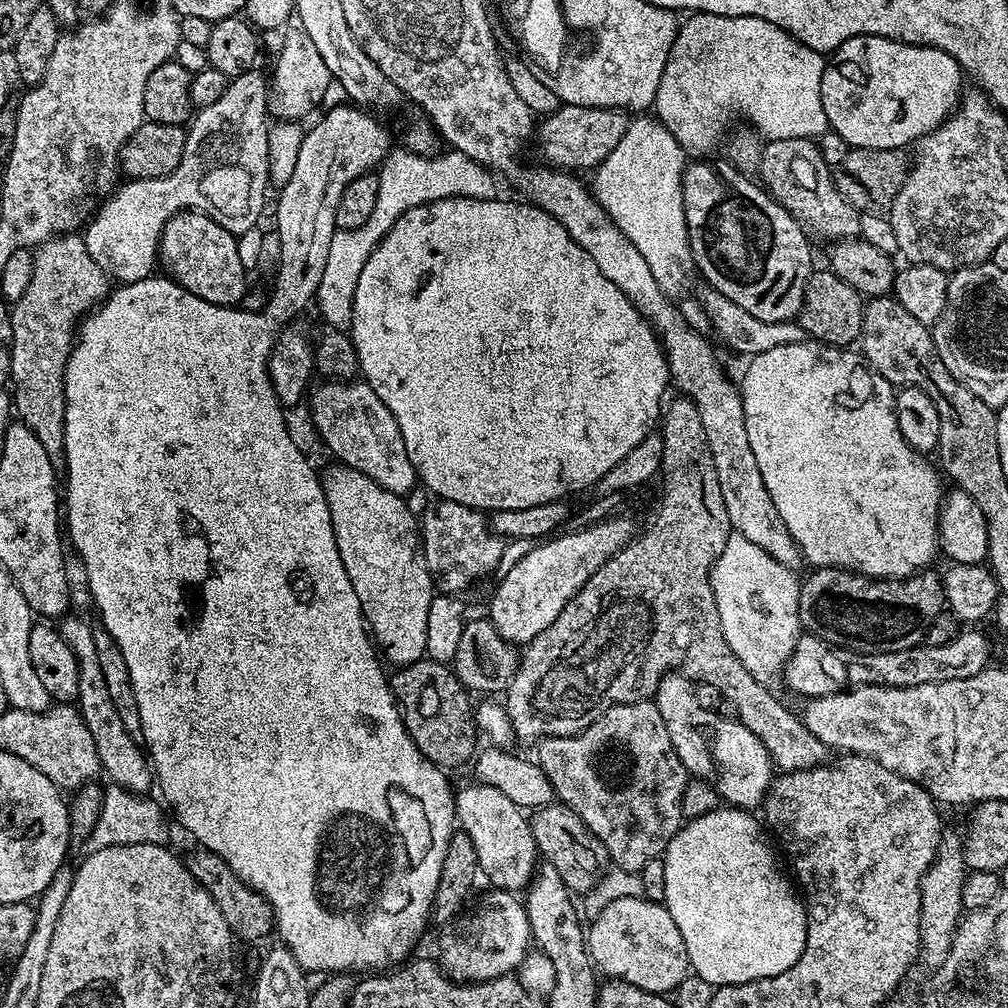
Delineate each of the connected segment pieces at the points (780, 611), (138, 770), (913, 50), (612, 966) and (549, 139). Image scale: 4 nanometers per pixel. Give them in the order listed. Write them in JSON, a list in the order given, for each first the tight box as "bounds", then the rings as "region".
[{"bounds":[712,534,801,685],"region":[[[739,534],[728,537],[726,550],[712,563],[712,589],[714,602],[718,606],[718,618],[722,622],[722,634],[734,650],[738,662],[754,674],[754,678],[764,684],[771,685],[771,680],[781,679],[784,663],[792,656],[798,637],[801,635],[800,615],[798,614],[798,598],[800,597],[800,580],[797,573],[782,562],[770,558],[762,546],[754,546],[750,538]]]},{"bounds":[58,615,154,793],"region":[[[65,615],[59,621],[58,630],[66,646],[74,650],[74,658],[78,662],[78,694],[75,703],[78,705],[80,717],[86,722],[86,730],[90,730],[90,738],[94,738],[103,775],[108,775],[112,779],[109,781],[115,787],[125,788],[127,792],[151,793],[151,788],[152,791],[154,788],[152,765],[137,737],[132,736],[126,726],[122,726],[122,718],[118,718],[118,710],[114,710],[114,701],[106,691],[102,665],[98,662],[98,650],[94,646],[93,625],[90,626],[86,621],[72,615]]]},{"bounds":[820,36,962,148],"region":[[[855,36],[842,42],[842,46],[838,46],[835,52],[831,53],[830,59],[824,65],[820,91],[822,110],[826,110],[829,129],[842,134],[842,138],[846,138],[846,142],[852,148],[904,148],[919,140],[921,136],[925,136],[927,132],[933,132],[941,122],[947,120],[956,111],[962,100],[960,76],[962,77],[962,69],[959,62],[950,54],[937,48],[927,48],[924,44],[904,44],[901,40],[891,40],[885,36]]]},{"bounds":[586,896,690,993],"region":[[[644,896],[618,898],[602,914],[591,917],[586,928],[586,947],[592,963],[605,977],[630,982],[647,992],[675,993],[690,973],[686,942],[674,926],[667,908]]]},{"bounds":[534,104,630,170],"region":[[[561,104],[554,112],[549,112],[539,121],[534,132],[534,141],[540,147],[549,165],[561,170],[595,170],[622,142],[622,134],[626,134],[630,116],[627,111],[618,108],[591,108],[590,106],[570,106]]]}]

